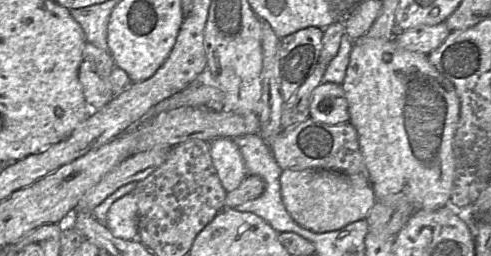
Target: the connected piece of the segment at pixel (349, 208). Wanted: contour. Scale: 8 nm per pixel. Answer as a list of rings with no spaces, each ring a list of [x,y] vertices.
[[[286,169],[280,177],[281,198],[292,219],[301,227],[324,233],[366,219],[377,200],[368,178],[330,170]]]

